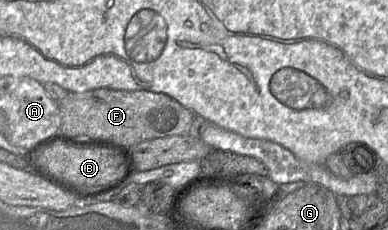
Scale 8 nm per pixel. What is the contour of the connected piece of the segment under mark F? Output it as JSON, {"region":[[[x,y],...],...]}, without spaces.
{"region":[[[98,88],[85,92],[68,92],[64,99],[56,102],[61,115],[60,132],[69,135],[104,139],[120,144],[123,147],[134,147],[141,142],[156,138],[187,135],[194,117],[193,112],[170,96],[144,90],[124,91]]]}

